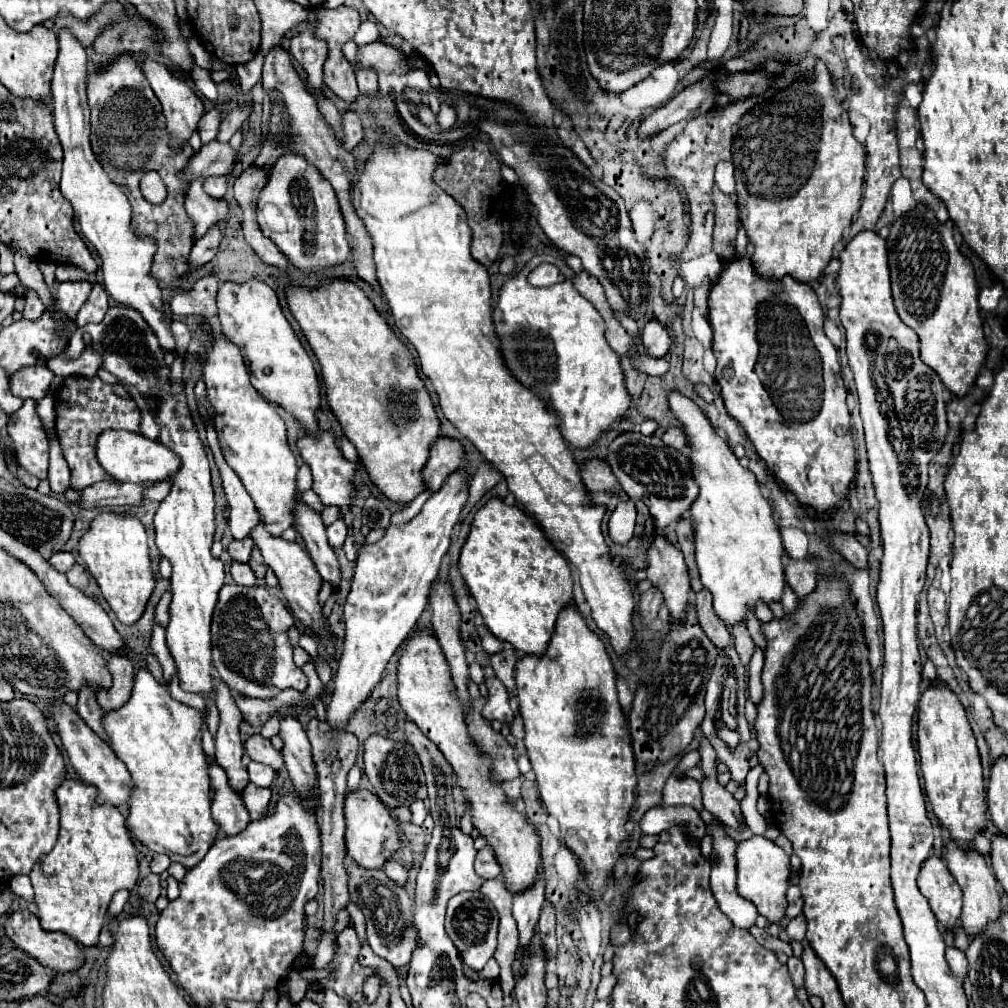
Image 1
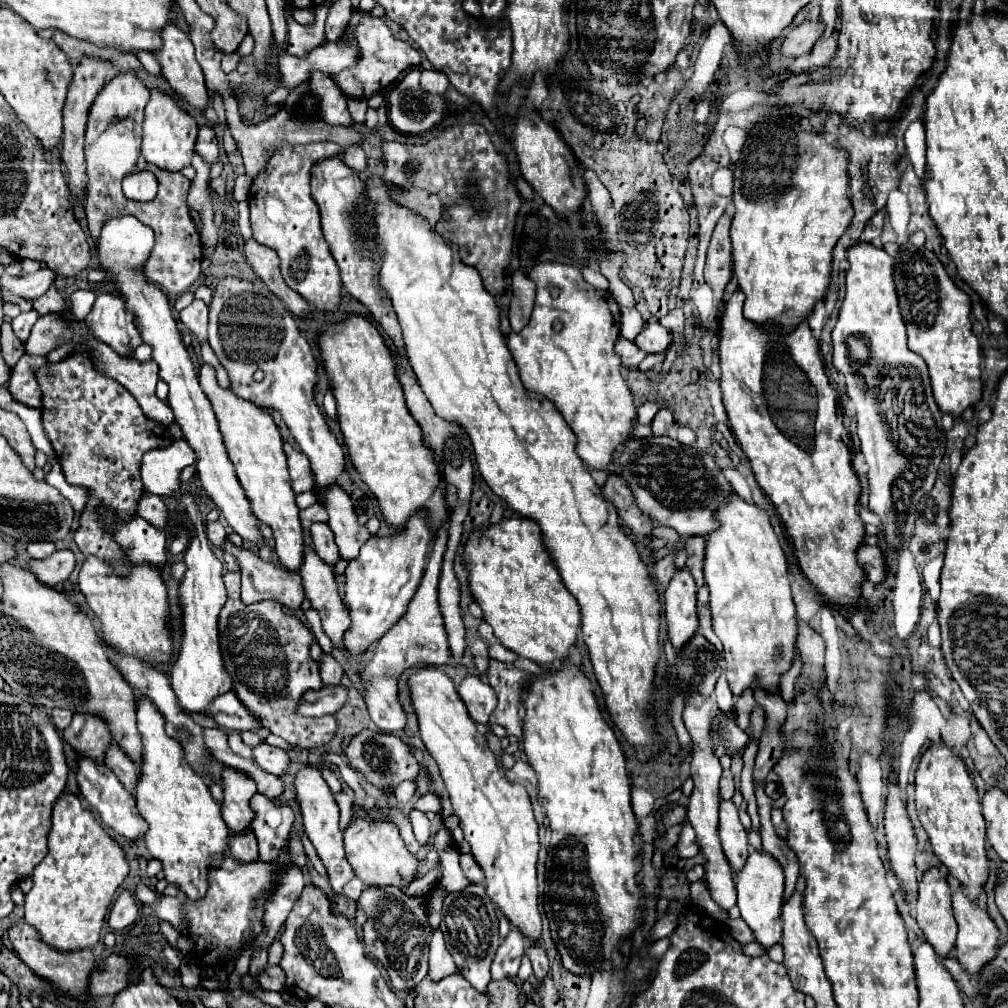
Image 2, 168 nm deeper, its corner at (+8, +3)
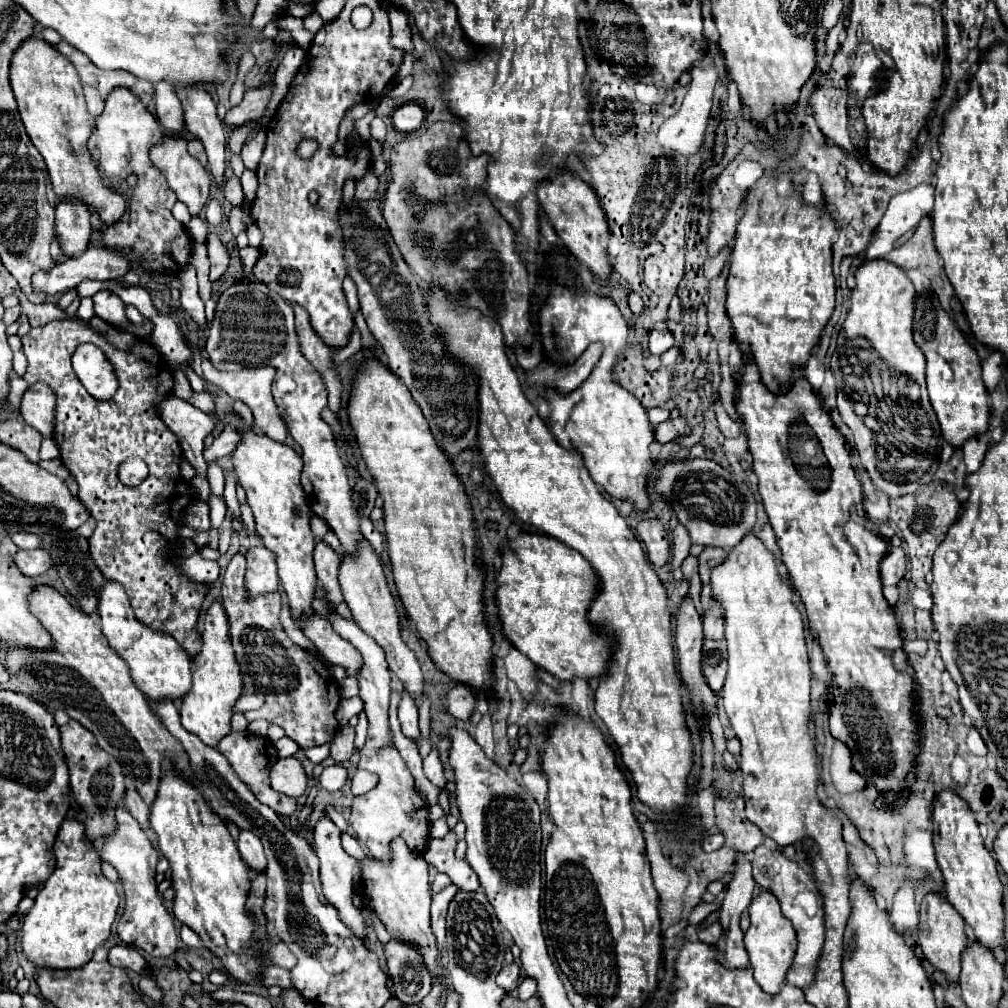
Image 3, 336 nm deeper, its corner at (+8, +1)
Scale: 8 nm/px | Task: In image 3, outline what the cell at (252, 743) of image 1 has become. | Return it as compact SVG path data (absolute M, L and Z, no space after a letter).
M293 756L279 758L279 762L271 770L271 786L279 794L287 794L289 798L301 798L307 790L307 774L301 762Z

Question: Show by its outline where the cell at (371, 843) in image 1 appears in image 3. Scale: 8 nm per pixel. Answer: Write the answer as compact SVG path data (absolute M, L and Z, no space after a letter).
M401 838L393 840L391 852L393 852L393 860L387 866L385 862L375 858L367 858L361 862L365 892L369 892L369 902L377 918L381 920L381 924L391 934L391 938L415 946L429 974L433 978L441 978L445 970L439 964L439 946L437 946L437 938L431 932L431 916L429 916L431 884L427 874L427 862L423 860L423 856L415 856L413 852L409 852L409 848Z

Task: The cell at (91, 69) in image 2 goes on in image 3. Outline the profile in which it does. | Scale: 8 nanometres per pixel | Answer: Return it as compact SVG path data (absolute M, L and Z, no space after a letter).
M75 200L59 202L55 216L55 234L61 248L61 256L73 258L85 252L93 234L89 224L89 208Z

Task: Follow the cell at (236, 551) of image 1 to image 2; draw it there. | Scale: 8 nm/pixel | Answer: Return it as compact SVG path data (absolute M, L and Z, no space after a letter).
M231 542L225 546L225 552L235 556L237 566L243 574L243 578L241 578L241 592L243 594L241 596L243 596L245 604L251 604L251 602L257 602L257 600L277 600L277 602L281 602L283 606L289 606L289 608L299 608L301 606L305 596L303 596L303 586L301 586L299 572L285 572L277 564L263 562L255 552L233 546Z

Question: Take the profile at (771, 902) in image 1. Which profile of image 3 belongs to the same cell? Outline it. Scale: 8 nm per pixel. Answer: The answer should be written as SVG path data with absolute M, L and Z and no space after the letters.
M763 890L751 904L749 904L749 914L751 914L751 926L745 932L745 948L749 954L749 962L755 972L757 984L767 992L767 994L777 994L781 986L785 984L787 970L791 968L793 956L795 956L795 946L797 946L797 934L791 922L781 914L777 898Z

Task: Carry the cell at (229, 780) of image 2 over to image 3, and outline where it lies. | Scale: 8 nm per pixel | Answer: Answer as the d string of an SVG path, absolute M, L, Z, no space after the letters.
M241 830L237 846L239 846L241 858L245 860L245 864L251 870L263 870L265 872L265 868L267 868L267 856L263 852L263 846L261 846L257 834L253 834L251 830Z

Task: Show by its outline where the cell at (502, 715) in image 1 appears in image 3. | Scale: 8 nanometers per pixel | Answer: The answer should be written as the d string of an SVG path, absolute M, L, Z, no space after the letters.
M463 684L453 686L443 698L443 708L457 720L467 720L475 708L475 694Z

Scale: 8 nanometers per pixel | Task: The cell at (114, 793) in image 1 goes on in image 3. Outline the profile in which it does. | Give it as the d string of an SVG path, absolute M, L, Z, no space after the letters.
M117 808L117 824L117 832L105 840L101 850L101 858L115 866L127 900L123 916L117 924L117 934L127 946L133 944L135 948L141 948L151 956L169 958L173 954L173 948L179 946L179 936L175 932L173 916L167 912L167 908L163 906L163 898L157 892L155 866L159 860L159 852L153 848L147 834L125 808Z

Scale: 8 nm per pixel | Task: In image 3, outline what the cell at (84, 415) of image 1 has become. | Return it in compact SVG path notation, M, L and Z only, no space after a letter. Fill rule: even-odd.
M55 320L41 328L31 328L21 338L21 342L29 362L23 378L29 384L35 384L35 382L49 384L57 396L55 440L61 448L61 462L75 476L79 484L79 500L87 506L87 510L97 522L95 532L89 538L91 558L95 560L95 564L99 566L99 570L103 572L107 580L119 582L125 588L131 600L131 608L143 624L151 626L153 630L163 630L165 634L171 634L179 642L179 646L189 654L189 658L195 658L201 646L197 622L203 610L203 598L209 592L211 582L195 582L175 568L175 560L181 558L181 550L179 550L181 538L177 530L179 526L183 526L185 510L191 506L191 502L197 502L197 494L191 488L191 484L183 482L179 474L183 452L179 450L177 438L175 434L171 434L171 430L167 430L165 422L159 418L159 412L155 410L155 406L159 406L159 398L167 398L167 394L173 392L173 372L167 360L159 354L157 346L145 340L137 340L129 350L119 350L101 332L77 320ZM85 342L99 346L109 358L109 362L115 366L117 378L121 382L121 398L115 398L109 402L95 400L75 376L71 368L71 356L75 348ZM129 456L143 458L149 468L149 476L143 480L141 486L135 486L135 488L123 486L117 480L117 466Z

